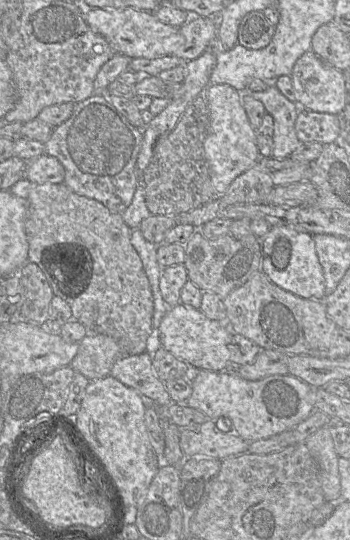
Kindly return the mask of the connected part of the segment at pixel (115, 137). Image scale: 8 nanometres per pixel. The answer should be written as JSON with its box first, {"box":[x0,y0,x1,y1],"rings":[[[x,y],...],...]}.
{"box":[44,91,142,214],"rings":[[[99,91],[77,102],[72,115],[54,127],[44,146],[45,153],[57,158],[63,165],[65,185],[75,193],[95,199],[110,211],[121,214],[131,204],[141,183],[136,163],[142,140],[142,130],[134,127],[107,100],[107,91]]]}

